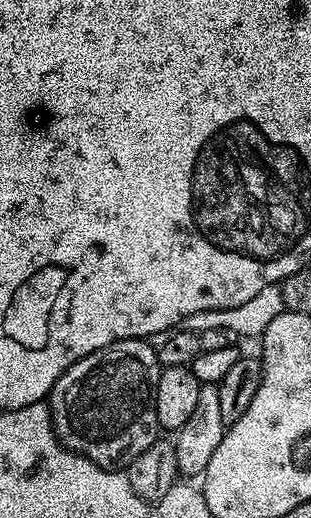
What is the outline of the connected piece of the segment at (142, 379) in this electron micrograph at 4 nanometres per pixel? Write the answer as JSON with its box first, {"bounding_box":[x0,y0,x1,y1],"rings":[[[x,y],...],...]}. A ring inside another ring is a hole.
{"bounding_box":[47,339,161,469],"rings":[[[120,339],[111,345],[107,345],[103,349],[99,349],[95,353],[91,353],[87,357],[77,360],[76,363],[67,368],[55,381],[52,391],[47,396],[49,411],[53,414],[53,427],[57,432],[57,438],[61,440],[64,446],[70,451],[75,451],[82,455],[84,459],[89,459],[95,465],[106,469],[125,469],[131,461],[135,461],[135,457],[139,457],[139,453],[143,453],[159,438],[159,428],[157,426],[157,414],[155,413],[155,389],[157,382],[161,376],[161,364],[157,361],[157,353],[154,348],[150,347],[148,342],[143,339]]]}

